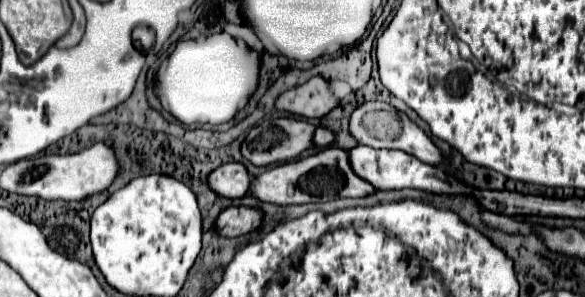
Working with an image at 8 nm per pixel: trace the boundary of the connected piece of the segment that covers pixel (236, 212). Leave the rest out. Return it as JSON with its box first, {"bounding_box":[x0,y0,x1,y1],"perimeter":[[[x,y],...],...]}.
{"bounding_box":[218,207,264,237],"perimeter":[[[228,207],[218,217],[218,233],[226,237],[246,235],[262,225],[264,211],[260,207]]]}

